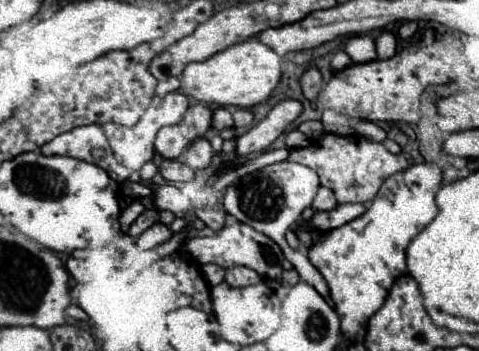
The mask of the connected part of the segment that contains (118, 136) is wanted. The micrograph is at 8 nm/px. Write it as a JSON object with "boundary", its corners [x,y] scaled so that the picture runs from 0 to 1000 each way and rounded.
{"boundary":[[[376,262],[347,268],[342,279],[322,274],[309,313],[296,325],[288,353],[280,353],[276,365],[263,365],[255,353],[217,353],[213,370],[217,370],[217,382],[234,416],[242,456],[251,467],[259,467],[267,484],[292,484],[305,462],[313,462],[322,450],[322,393],[326,393],[330,370],[342,359],[355,359],[355,353],[372,353],[388,313],[392,313],[392,279]]]}

